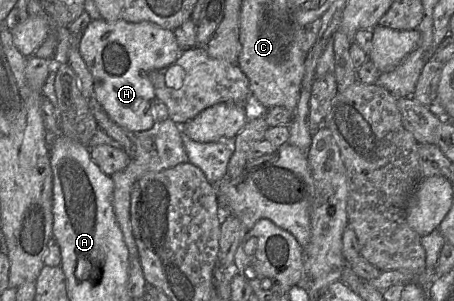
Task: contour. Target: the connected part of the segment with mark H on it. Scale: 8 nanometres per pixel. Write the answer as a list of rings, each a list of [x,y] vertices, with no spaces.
[[[100,18],[91,20],[86,27],[79,50],[92,74],[96,98],[108,116],[133,133],[151,129],[155,124],[151,104],[156,94],[149,73],[166,68],[178,59],[181,48],[174,31],[147,21],[110,22]]]

